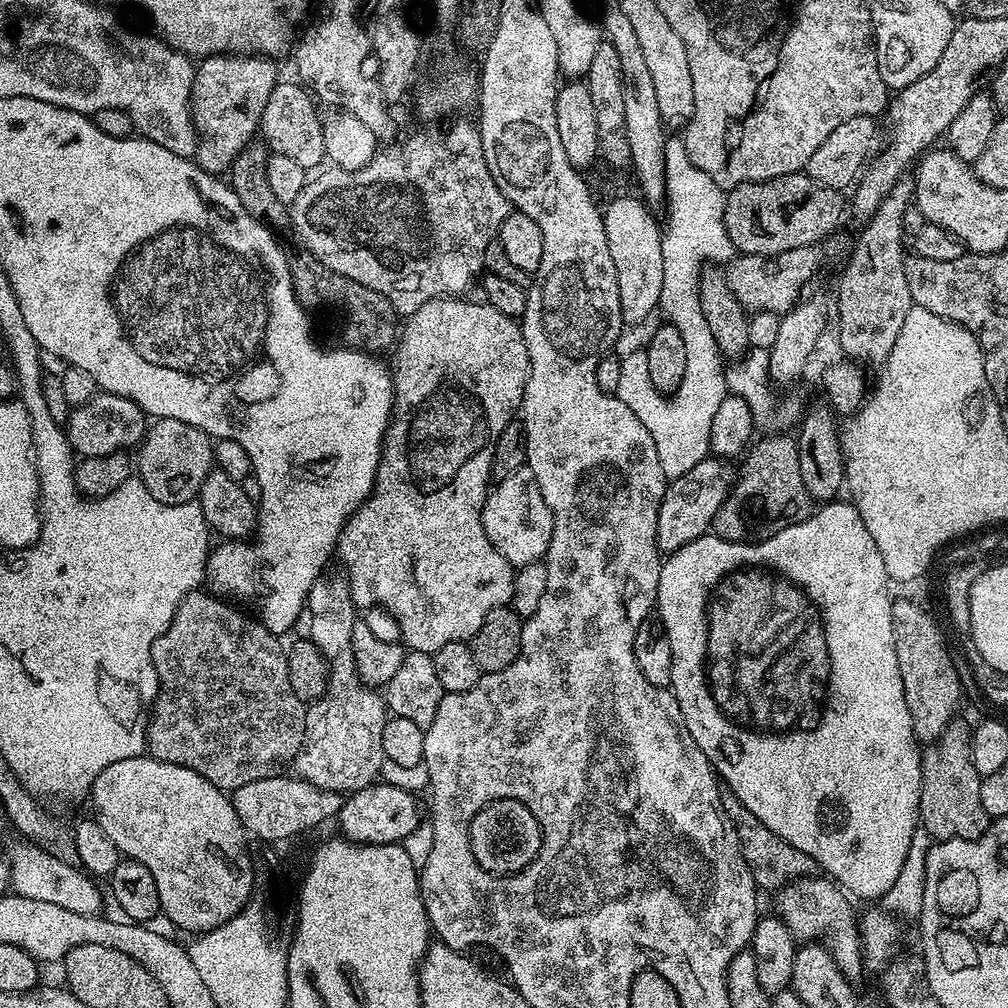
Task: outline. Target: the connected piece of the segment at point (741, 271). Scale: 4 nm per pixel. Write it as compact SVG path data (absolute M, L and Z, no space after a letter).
M821 245L798 247L783 251L778 256L739 255L728 266L729 279L735 296L743 307L750 312L772 312L784 315L795 308L803 297L803 290L821 268L824 252Z

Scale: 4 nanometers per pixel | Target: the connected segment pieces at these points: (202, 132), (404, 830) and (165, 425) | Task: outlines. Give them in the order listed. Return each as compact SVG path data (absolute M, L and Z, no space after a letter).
M221 54L203 57L192 80L192 122L196 126L197 164L206 172L224 174L240 151L253 143L262 110L278 82L275 59L263 54Z
M377 782L351 793L345 799L338 817L343 839L354 844L399 844L407 841L415 828L420 827L420 804L404 788L396 784Z
M178 418L157 419L156 424L147 429L144 439L138 445L140 453L134 456L134 468L139 480L145 484L150 494L162 504L188 503L197 499L199 488L214 467L214 440L202 430L190 426L186 422L178 422Z

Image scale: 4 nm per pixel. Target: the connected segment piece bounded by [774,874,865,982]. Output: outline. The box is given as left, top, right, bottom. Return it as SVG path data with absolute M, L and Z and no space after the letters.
M817 874L798 878L782 886L775 896L775 915L788 927L790 934L800 942L816 942L822 938L824 947L831 952L840 973L850 982L856 982L865 968L864 948L857 917L852 917L852 908L848 905L849 897L844 889L827 875Z

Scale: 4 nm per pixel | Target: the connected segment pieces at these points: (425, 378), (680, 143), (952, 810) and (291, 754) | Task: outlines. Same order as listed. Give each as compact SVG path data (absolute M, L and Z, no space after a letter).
M441 298L426 302L416 313L403 321L395 352L396 368L394 364L391 369L392 414L384 435L384 448L380 451L376 485L372 488L372 495L346 522L340 535L338 560L340 556L341 562L344 563L343 571L346 573L350 594L357 609L376 608L379 604L389 608L400 623L400 632L404 635L403 643L411 651L435 654L442 650L442 646L446 646L446 642L471 641L478 626L486 622L486 614L490 614L490 610L503 608L512 602L514 568L506 562L506 558L502 558L502 554L498 554L498 550L490 542L482 522L482 510L490 491L488 479L493 479L494 476L492 459L500 432L513 423L515 416L512 415L515 412L517 415L518 409L524 403L524 387L528 381L528 351L524 336L520 333L519 323L513 317L498 314L498 310L491 308L488 303L474 306L462 298Z
M669 137L665 141L664 157L668 226L665 225L661 240L664 277L658 310L682 336L686 373L672 397L657 391L650 382L648 351L640 348L621 357L621 377L618 378L618 390L614 395L650 431L664 477L673 481L692 470L698 462L707 459L711 423L715 411L722 406L729 393L724 356L702 312L700 274L707 262L722 264L731 261L736 251L726 234L723 220L727 200L725 189L705 171L694 166L686 152L683 137Z
M956 718L945 727L935 743L923 749L919 823L933 841L977 840L990 827L982 778L972 761L972 734L973 729Z
M195 590L182 598L169 628L152 646L160 692L148 717L147 755L186 766L221 790L281 775L295 761L304 741L306 704L290 686L288 657L280 643L259 620L211 591Z

